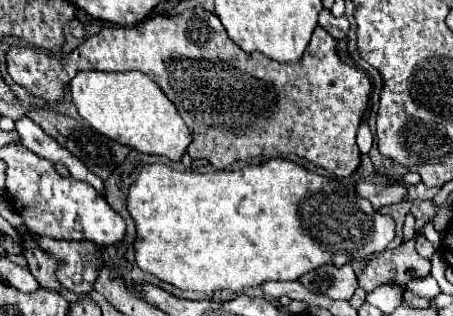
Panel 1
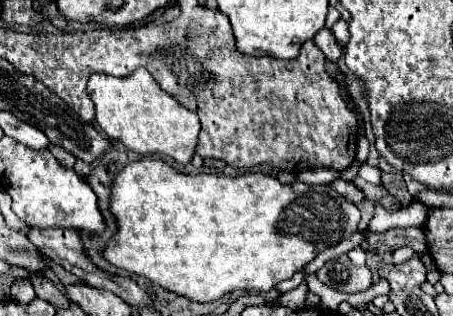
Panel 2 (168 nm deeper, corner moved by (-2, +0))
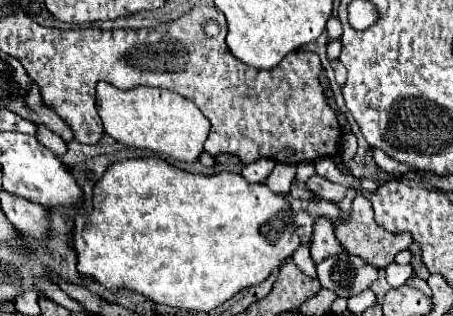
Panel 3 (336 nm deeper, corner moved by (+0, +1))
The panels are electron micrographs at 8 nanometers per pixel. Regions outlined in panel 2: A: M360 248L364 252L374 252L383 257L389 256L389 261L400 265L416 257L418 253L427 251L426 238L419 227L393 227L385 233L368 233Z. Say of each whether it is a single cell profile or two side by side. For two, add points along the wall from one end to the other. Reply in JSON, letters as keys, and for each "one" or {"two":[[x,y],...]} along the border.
{"A":{"two":[[417,253],[409,246],[400,246],[389,256]]}}

